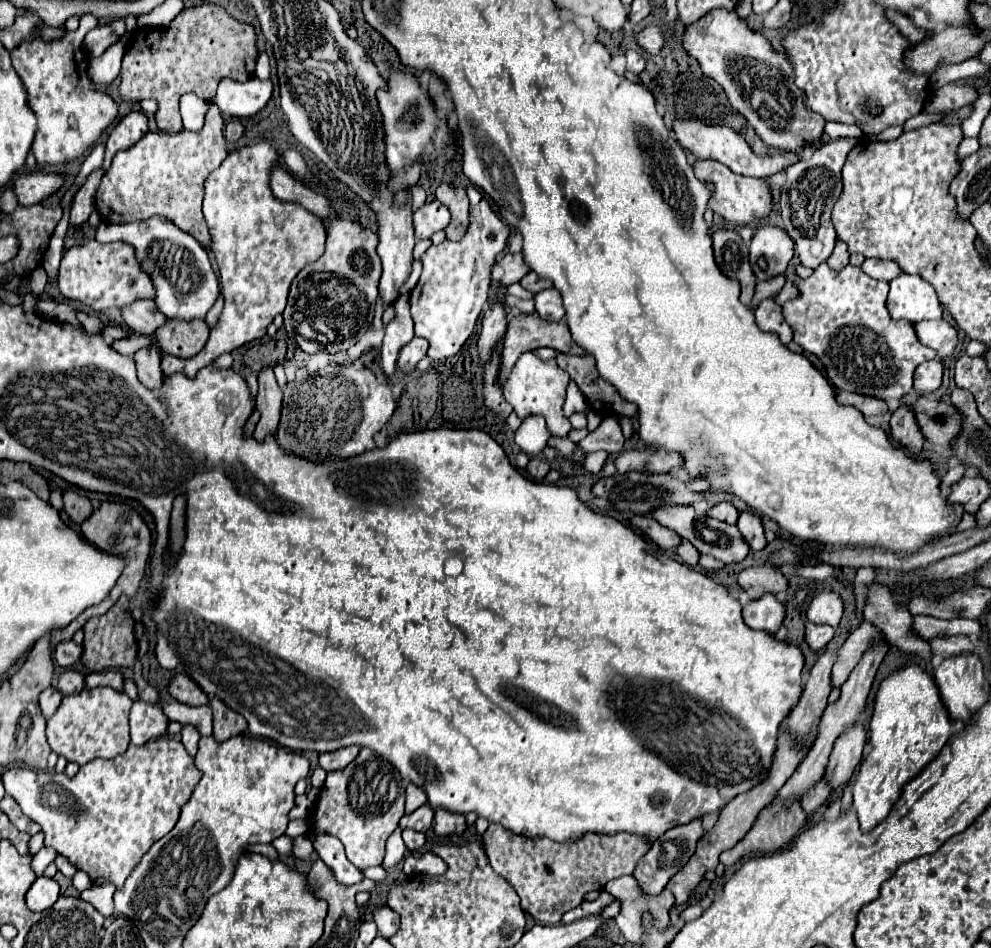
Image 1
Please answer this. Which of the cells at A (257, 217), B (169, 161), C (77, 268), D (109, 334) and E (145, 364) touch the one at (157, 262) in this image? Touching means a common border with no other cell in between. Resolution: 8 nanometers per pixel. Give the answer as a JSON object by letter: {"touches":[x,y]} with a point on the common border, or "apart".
{"A":{"touches":[219,282]},"B":{"touches":[171,221]},"C":{"touches":[135,257]},"D":"apart","E":"apart"}

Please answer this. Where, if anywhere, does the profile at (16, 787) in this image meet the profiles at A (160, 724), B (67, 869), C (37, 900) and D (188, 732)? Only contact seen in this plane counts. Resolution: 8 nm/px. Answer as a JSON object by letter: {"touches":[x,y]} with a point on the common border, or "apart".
{"A":{"touches":[148,741]},"B":{"touches":[68,859]},"C":"apart","D":{"touches":[186,749]}}

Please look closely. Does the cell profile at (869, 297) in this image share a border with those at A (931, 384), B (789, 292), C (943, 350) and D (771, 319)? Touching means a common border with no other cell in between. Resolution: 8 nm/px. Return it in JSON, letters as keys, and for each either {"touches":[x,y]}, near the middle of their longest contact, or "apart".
{"A":{"touches":[915,370]},"B":{"touches":[794,297]},"C":{"touches":[921,342]},"D":{"touches":[787,322]}}

